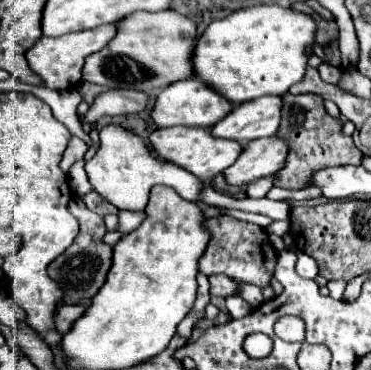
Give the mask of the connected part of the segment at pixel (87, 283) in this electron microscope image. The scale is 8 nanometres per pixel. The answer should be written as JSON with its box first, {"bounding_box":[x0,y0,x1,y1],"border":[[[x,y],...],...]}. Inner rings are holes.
{"bounding_box":[49,197,113,303],"border":[[[73,197],[69,201],[69,211],[79,221],[79,233],[71,247],[51,263],[49,275],[65,289],[65,303],[79,303],[81,299],[91,299],[103,287],[107,271],[111,267],[113,249],[101,241],[101,237],[107,233],[103,217],[89,211],[79,197]]]}

